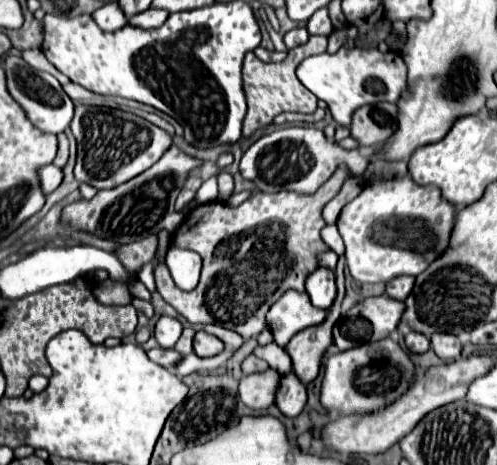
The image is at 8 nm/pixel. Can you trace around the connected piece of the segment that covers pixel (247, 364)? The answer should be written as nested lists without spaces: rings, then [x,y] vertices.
[[[253,354],[243,360],[243,374],[245,374],[245,376],[247,376],[247,374],[255,374],[255,372],[265,372],[267,368],[269,368],[269,366],[267,366],[263,360],[257,360]]]

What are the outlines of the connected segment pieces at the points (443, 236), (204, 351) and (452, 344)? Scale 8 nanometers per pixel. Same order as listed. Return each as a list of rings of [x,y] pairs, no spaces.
[[[405,174],[401,180],[383,180],[367,184],[355,200],[343,206],[337,220],[339,234],[343,236],[345,242],[347,268],[357,282],[365,284],[389,282],[397,276],[419,276],[433,260],[445,254],[445,250],[449,248],[453,226],[455,226],[455,206],[441,196],[439,188],[419,186],[413,182],[409,174]]]
[[[199,330],[193,338],[193,350],[197,356],[201,358],[207,358],[207,356],[215,356],[219,352],[223,352],[223,342],[203,330]]]
[[[433,334],[431,346],[433,346],[435,354],[445,362],[451,362],[461,356],[461,342],[453,334]]]

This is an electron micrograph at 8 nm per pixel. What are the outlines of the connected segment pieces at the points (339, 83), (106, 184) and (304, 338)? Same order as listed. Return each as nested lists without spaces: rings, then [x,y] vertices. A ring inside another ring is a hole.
[[[341,48],[335,54],[317,54],[317,56],[309,56],[305,58],[305,62],[297,68],[297,78],[301,80],[301,84],[311,90],[319,100],[327,102],[333,120],[337,126],[351,126],[351,116],[357,108],[365,106],[365,104],[377,104],[377,102],[397,102],[401,98],[401,94],[407,88],[407,68],[403,58],[397,52],[379,52],[379,50],[361,50],[361,48]]]
[[[75,106],[71,132],[77,140],[77,164],[83,168],[83,178],[79,180],[97,190],[115,188],[139,176],[171,146],[171,136],[165,130],[135,114],[103,106]]]
[[[337,270],[337,300],[335,300],[335,304],[329,308],[327,320],[325,320],[323,324],[319,324],[319,326],[301,330],[301,332],[299,332],[297,336],[293,336],[293,340],[285,346],[287,354],[289,354],[291,360],[293,360],[293,372],[297,374],[297,378],[299,378],[303,384],[309,384],[309,382],[315,380],[317,374],[319,374],[321,356],[323,356],[323,352],[329,348],[329,344],[333,342],[331,330],[333,330],[335,322],[339,320],[343,294],[345,294],[343,274],[341,274],[341,270]]]

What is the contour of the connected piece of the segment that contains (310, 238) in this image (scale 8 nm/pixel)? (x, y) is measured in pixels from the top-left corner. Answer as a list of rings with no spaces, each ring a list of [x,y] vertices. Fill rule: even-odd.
[[[337,168],[333,176],[315,192],[315,196],[301,196],[299,192],[293,192],[293,190],[281,190],[275,194],[257,192],[237,208],[229,208],[227,204],[217,204],[217,202],[209,202],[205,206],[195,208],[191,216],[185,218],[183,226],[177,230],[175,244],[181,248],[191,248],[203,258],[201,280],[195,290],[183,292],[171,280],[167,266],[159,264],[155,268],[157,292],[193,326],[217,324],[217,326],[235,330],[245,340],[257,338],[267,328],[265,316],[269,308],[283,296],[283,292],[287,290],[305,292],[305,280],[317,268],[317,254],[327,250],[327,246],[323,244],[319,236],[321,228],[325,226],[325,220],[321,218],[321,210],[339,192],[347,176],[349,176],[347,168]]]

